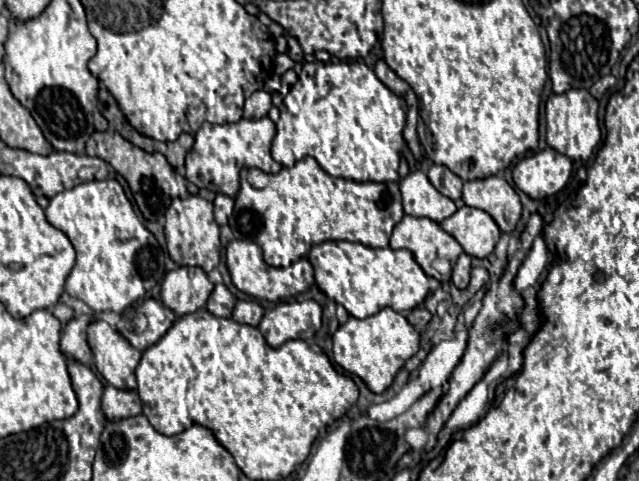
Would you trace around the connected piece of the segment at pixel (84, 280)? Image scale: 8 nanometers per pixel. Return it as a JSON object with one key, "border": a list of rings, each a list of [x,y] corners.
{"border":[[[92,180],[56,194],[50,198],[46,218],[54,228],[62,230],[76,248],[76,266],[66,278],[66,292],[86,302],[94,314],[124,312],[124,308],[128,308],[138,298],[144,298],[144,294],[164,278],[164,252],[154,234],[138,220],[118,180]]]}

